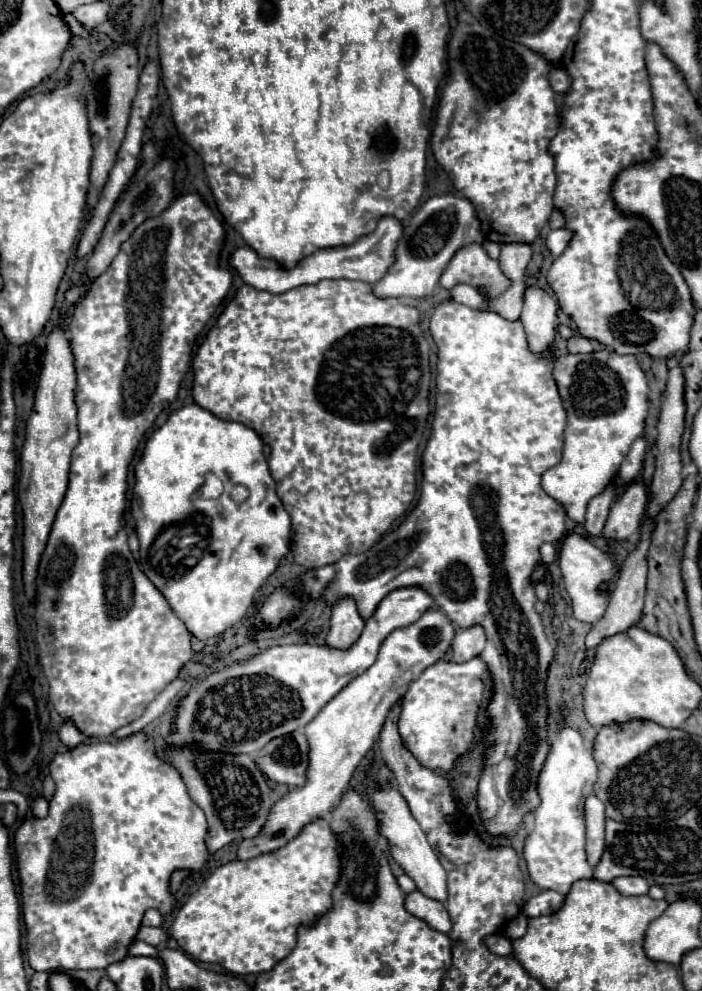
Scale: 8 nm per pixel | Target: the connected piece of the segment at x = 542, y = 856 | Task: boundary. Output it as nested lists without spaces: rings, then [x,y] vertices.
[[[561,726],[537,776],[537,794],[541,804],[533,812],[535,828],[527,834],[523,848],[529,876],[537,888],[567,894],[573,882],[593,876],[593,868],[585,856],[583,802],[593,792],[595,780],[597,764],[593,760],[591,746],[585,744],[583,736],[575,728]]]

